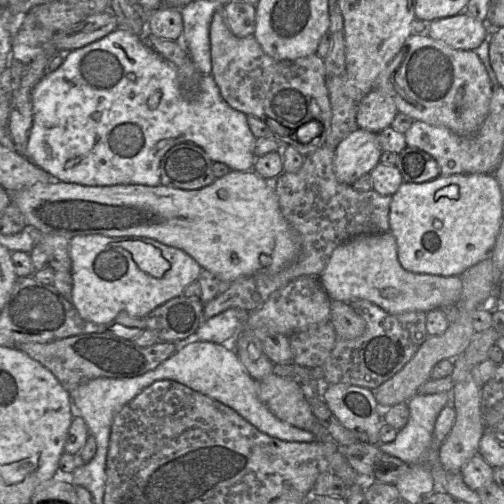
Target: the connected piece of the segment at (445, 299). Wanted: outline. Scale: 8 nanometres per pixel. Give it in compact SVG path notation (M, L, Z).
M390 231L359 235L340 244L332 252L319 280L333 301L350 303L365 299L391 314L428 312L443 305L457 304L463 288L460 276L419 274L405 270L398 260L397 242Z

